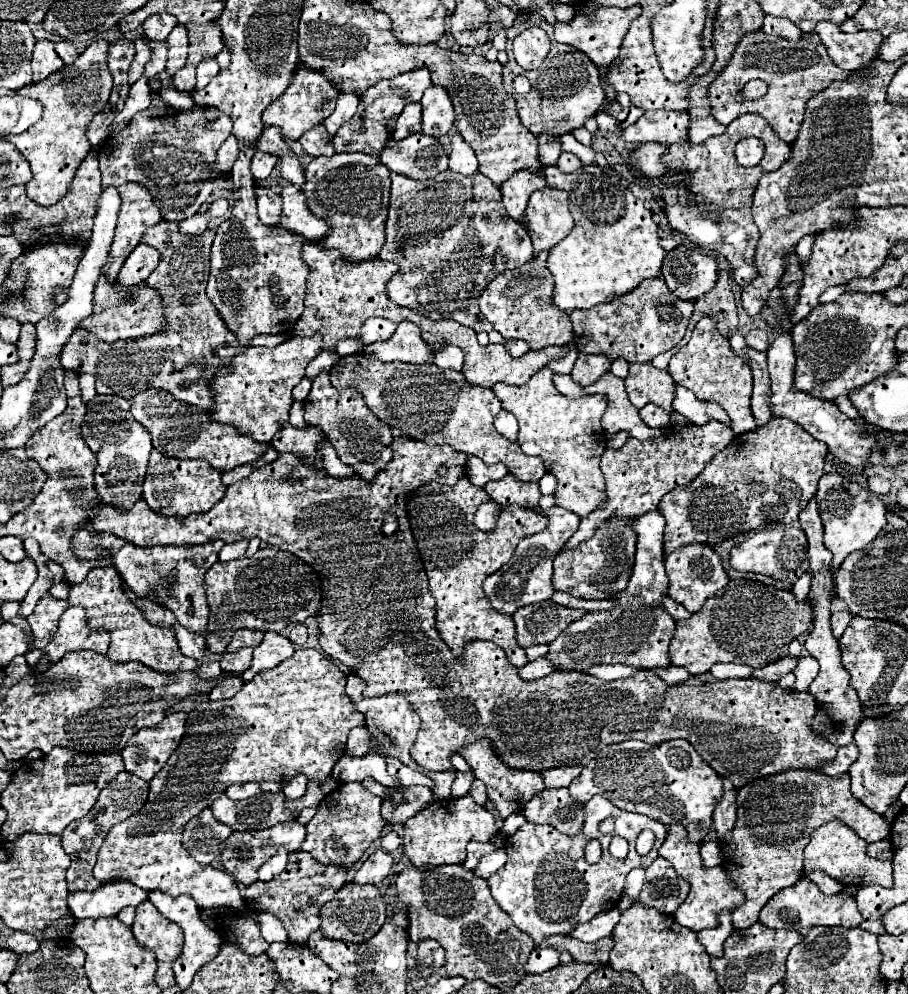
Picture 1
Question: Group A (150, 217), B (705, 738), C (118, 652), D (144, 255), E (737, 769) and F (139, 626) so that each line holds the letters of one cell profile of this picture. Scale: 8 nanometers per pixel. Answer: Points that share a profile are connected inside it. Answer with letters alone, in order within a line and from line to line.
A
B E
C F
D

